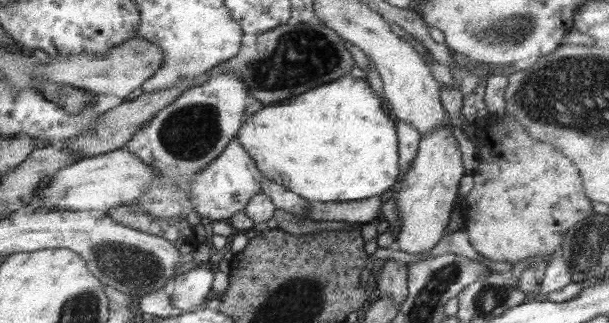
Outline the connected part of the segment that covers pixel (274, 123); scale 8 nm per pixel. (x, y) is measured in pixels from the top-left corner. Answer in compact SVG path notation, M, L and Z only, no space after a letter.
M344 76L289 100L265 104L252 116L246 117L234 136L255 160L263 178L284 185L308 202L335 203L381 196L398 180L399 135L397 126L384 114L380 98L364 81Z

